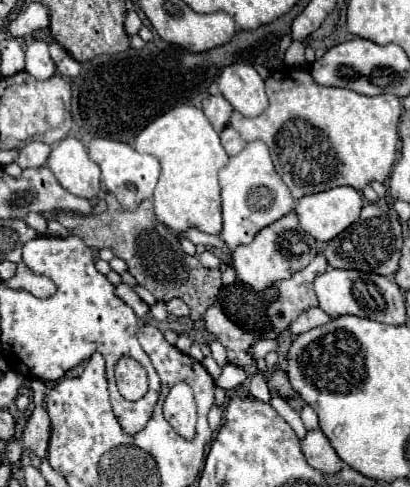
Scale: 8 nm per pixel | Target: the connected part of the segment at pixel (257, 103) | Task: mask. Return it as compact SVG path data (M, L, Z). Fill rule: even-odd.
M233 63L231 67L225 67L217 85L233 109L247 117L255 117L267 107L265 85L253 65Z

